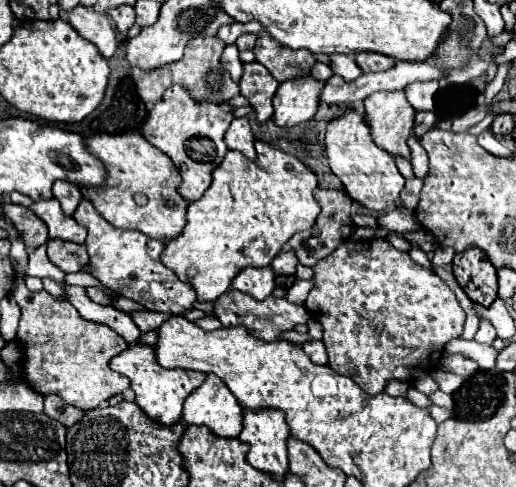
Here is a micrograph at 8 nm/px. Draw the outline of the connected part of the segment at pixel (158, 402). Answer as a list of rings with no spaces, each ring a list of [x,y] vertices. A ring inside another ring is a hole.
[[[134,343],[128,345],[128,349],[124,349],[120,355],[116,355],[110,361],[110,367],[122,375],[126,375],[130,379],[130,389],[136,393],[136,403],[138,407],[154,421],[162,423],[162,425],[172,425],[178,423],[182,419],[182,403],[184,399],[204,383],[206,375],[198,373],[198,371],[190,371],[190,369],[164,369],[162,365],[158,365],[156,361],[156,349],[144,343]]]

